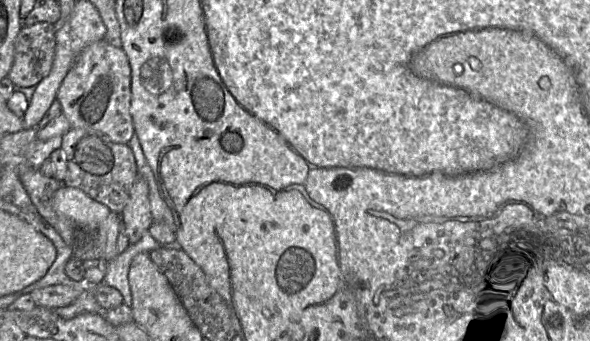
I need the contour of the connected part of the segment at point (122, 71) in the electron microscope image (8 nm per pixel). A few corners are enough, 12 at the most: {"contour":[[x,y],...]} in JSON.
{"contour":[[86,46],[56,100],[71,128],[135,134],[121,47]]}

